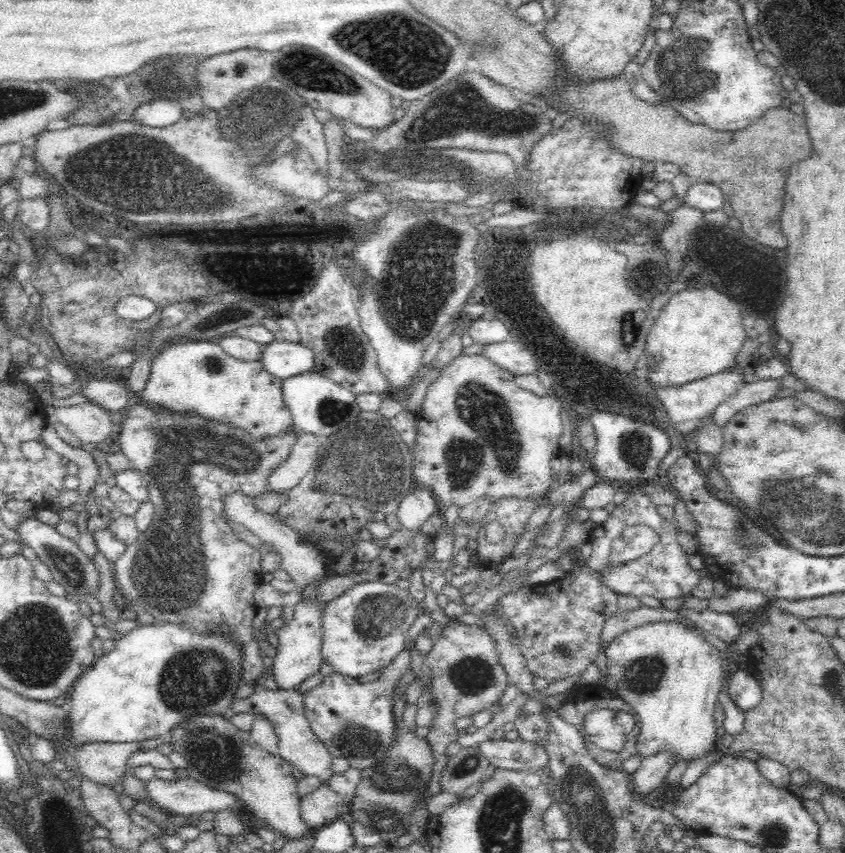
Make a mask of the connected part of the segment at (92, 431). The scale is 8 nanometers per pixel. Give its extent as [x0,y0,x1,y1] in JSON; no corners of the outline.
[44,401,115,444]

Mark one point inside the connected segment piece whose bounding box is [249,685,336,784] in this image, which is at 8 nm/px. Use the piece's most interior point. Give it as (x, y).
(297, 744)

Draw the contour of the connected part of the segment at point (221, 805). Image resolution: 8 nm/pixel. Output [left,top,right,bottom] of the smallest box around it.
[146,777,242,814]

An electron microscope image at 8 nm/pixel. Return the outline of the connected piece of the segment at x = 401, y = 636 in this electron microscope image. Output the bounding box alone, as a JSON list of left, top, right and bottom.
[321,580,423,679]

